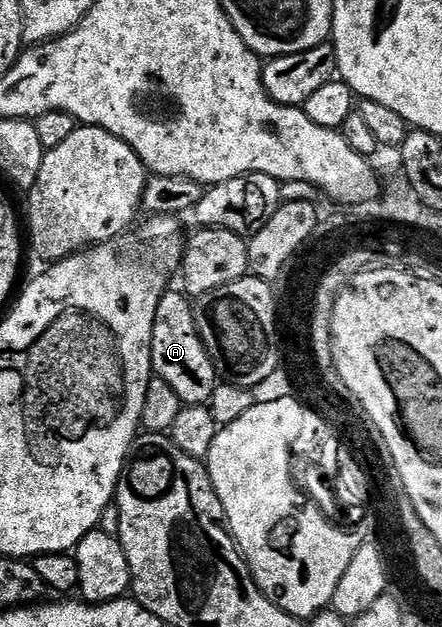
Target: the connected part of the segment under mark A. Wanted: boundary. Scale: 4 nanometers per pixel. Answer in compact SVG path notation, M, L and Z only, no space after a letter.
M171 289L159 298L157 317L153 321L151 369L170 385L183 405L203 405L208 402L217 382L215 366L199 336L196 308L182 290Z

